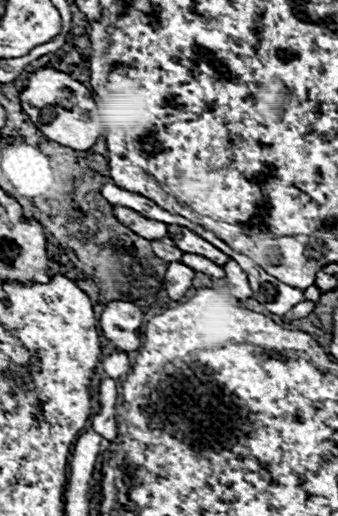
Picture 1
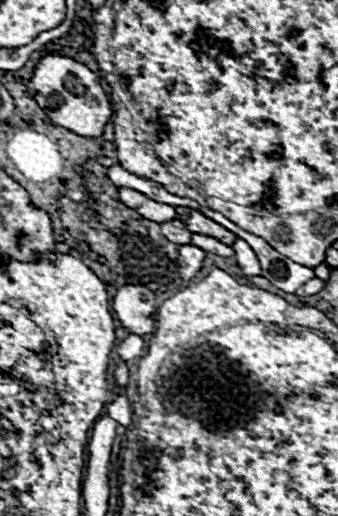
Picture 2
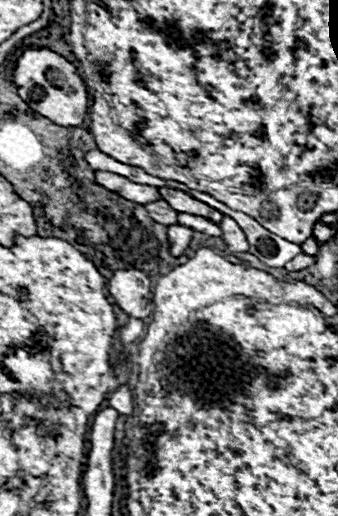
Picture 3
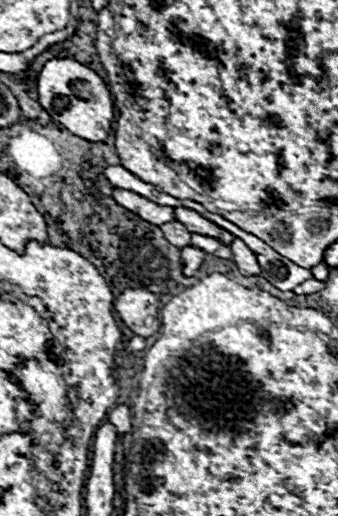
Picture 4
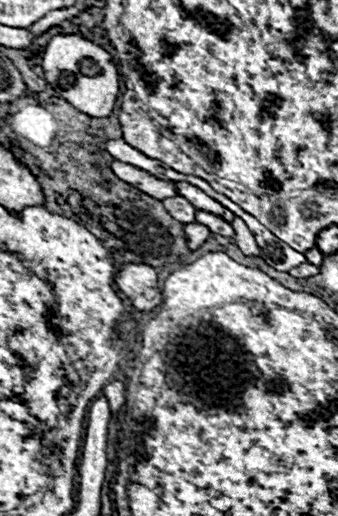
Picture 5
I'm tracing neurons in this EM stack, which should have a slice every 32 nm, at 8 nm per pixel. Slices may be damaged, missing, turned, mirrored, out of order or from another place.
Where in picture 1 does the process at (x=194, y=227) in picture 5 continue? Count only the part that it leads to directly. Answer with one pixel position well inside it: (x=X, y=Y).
(x=179, y=279)

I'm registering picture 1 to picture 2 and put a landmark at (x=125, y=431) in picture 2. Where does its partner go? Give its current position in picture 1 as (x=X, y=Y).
(x=109, y=448)

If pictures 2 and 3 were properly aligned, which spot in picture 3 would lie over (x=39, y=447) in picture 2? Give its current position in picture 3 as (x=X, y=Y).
(x=32, y=440)

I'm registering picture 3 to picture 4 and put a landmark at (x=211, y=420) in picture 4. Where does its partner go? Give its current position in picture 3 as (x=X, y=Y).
(x=204, y=395)

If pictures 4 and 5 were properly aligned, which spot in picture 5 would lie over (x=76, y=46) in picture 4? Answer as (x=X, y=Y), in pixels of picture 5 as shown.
(x=82, y=22)

